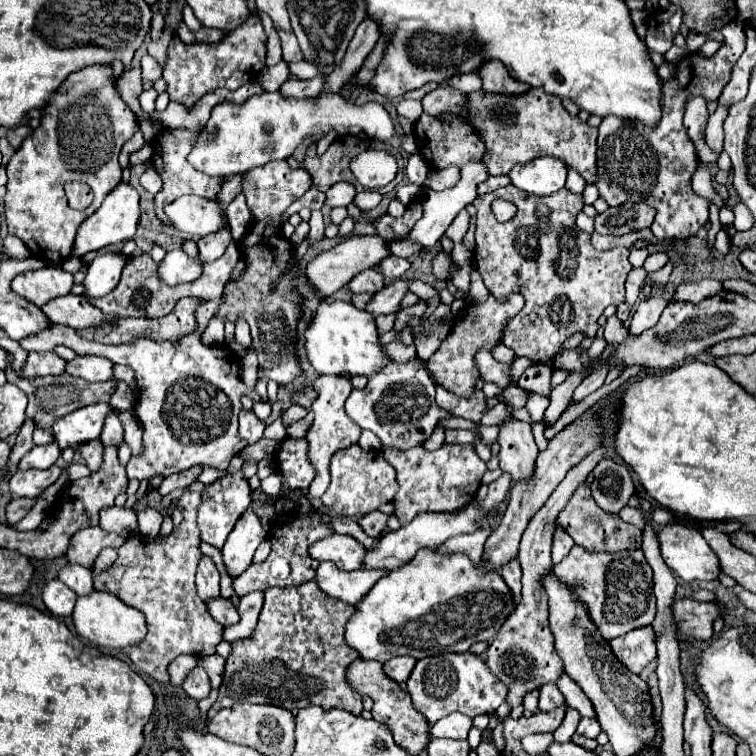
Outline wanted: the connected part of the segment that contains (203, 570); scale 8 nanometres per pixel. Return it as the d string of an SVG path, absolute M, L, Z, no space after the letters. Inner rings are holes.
M203 557L197 569L197 593L203 601L219 597L219 571L209 557Z

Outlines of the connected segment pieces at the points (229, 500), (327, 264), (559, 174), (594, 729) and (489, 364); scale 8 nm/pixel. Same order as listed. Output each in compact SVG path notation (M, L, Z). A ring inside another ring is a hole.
M227 471L221 479L207 485L201 493L201 503L197 507L197 525L201 529L201 539L205 543L211 543L217 549L221 549L227 535L235 527L237 519L243 515L243 511L249 505L251 505L251 487L249 487L249 481L243 475L243 471L237 471L237 473Z
M373 235L373 237L349 237L349 239L341 241L337 247L333 247L331 251L325 251L323 255L317 255L311 263L307 263L305 277L307 277L309 285L317 291L317 297L327 299L335 291L339 291L343 285L347 285L353 275L357 275L359 271L363 271L367 267L373 267L375 263L379 263L387 255L389 255L389 245L385 239L381 239L377 235Z
M537 157L509 171L511 185L533 195L551 195L565 185L567 165L555 157Z
M581 719L579 721L579 727L577 727L577 733L589 737L589 739L597 739L597 735L601 733L601 725L597 719Z
M485 349L479 351L475 359L477 359L477 365L481 369L481 379L485 383L495 383L499 389L507 389L513 385L513 379L509 375L509 367L503 363L497 363L489 351L485 351Z

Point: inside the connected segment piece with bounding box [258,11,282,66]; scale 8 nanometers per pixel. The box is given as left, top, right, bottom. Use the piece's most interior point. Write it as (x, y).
(274, 50)

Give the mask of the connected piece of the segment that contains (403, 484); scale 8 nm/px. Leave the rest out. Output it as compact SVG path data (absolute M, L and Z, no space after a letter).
M381 445L383 457L393 465L397 475L399 491L393 497L395 517L401 525L407 525L417 513L451 513L465 507L469 499L469 491L477 489L483 473L487 471L485 461L481 461L473 449L473 445L443 445L435 451L427 451L425 447L413 447L409 451L397 451Z

